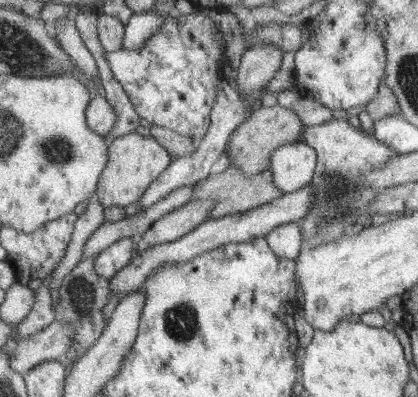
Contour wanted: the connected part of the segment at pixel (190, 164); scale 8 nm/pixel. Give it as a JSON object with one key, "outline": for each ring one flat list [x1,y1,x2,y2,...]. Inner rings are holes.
{"outline":[[223,78,219,83,219,89,217,89,217,100,211,109,209,130,204,134,204,137,196,142,196,152,192,155,172,158,171,164,146,188,145,194,137,201,141,211,166,197,171,191,196,184,201,179,208,177,214,162,222,153,225,153,231,133,234,133,234,130,246,119,248,112,249,110,246,109,244,100,239,96,239,93,228,84,226,78]]}

